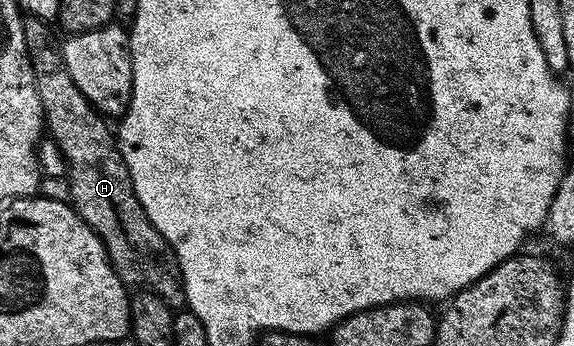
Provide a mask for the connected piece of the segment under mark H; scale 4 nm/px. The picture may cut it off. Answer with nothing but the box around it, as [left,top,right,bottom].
[24,18,186,310]

